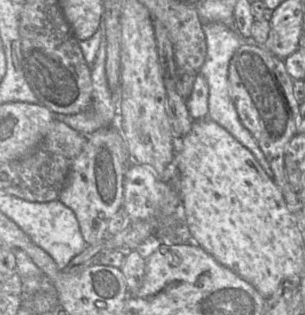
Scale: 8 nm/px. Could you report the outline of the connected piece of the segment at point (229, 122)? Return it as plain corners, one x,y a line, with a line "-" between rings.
219,22
203,24
203,32
206,38
206,58
199,73
203,75
208,83
208,117
227,130
237,141
246,147
256,158
266,174
273,179
273,171
270,168
262,150
251,133
241,123
236,111
234,102
229,93
228,69
231,58
238,48
245,42
245,39
237,30
231,29

